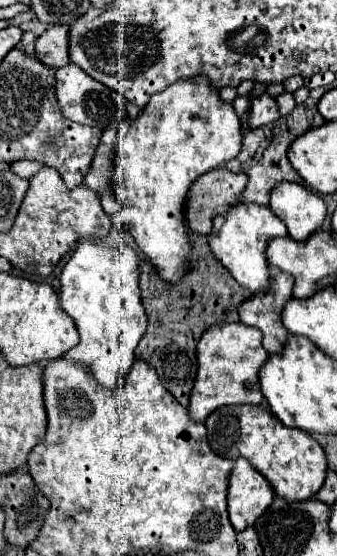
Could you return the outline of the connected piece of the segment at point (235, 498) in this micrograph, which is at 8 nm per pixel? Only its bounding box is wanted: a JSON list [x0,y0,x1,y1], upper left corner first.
[227,459,273,533]

